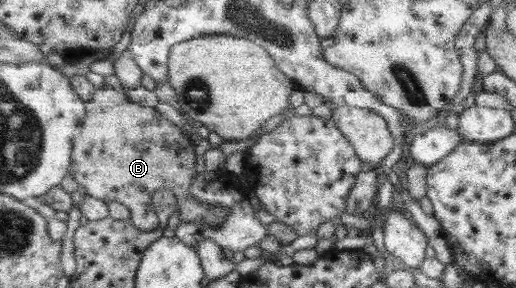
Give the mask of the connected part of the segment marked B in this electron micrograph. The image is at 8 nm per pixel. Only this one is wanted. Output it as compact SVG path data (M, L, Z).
M110 87L97 89L92 100L86 102L87 116L83 130L73 144L72 175L83 192L106 203L122 203L130 212L136 227L154 231L158 217L154 213L152 195L158 189L169 189L177 196L180 220L204 221L220 228L220 222L227 217L227 210L221 206L210 206L194 199L190 186L197 177L196 151L188 135L154 107L134 103L127 96Z

